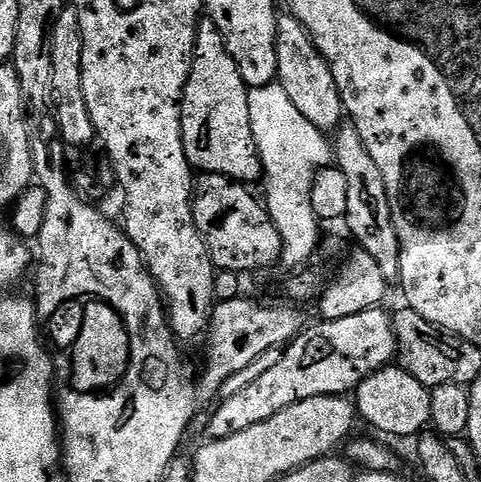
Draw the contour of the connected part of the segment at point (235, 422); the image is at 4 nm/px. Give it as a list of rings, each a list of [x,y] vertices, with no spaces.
[[[382,307],[370,308],[361,310],[361,314],[353,314],[353,318],[323,320],[312,328],[311,325],[304,327],[282,349],[279,362],[259,378],[234,389],[230,393],[232,396],[224,395],[214,405],[215,413],[207,424],[206,435],[212,440],[230,438],[241,430],[249,430],[249,426],[257,426],[257,422],[273,418],[273,414],[281,414],[281,410],[293,406],[298,400],[354,393],[363,379],[396,359],[393,316],[390,311],[383,311]]]

